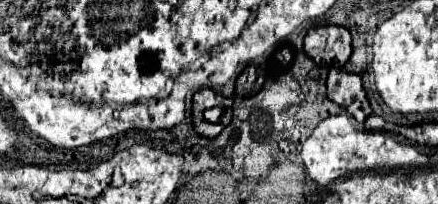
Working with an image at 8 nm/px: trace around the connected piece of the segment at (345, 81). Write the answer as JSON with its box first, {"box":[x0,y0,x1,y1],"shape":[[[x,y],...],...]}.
{"box":[326,69,370,121],"shape":[[[330,69],[326,87],[328,87],[328,99],[346,109],[352,107],[350,111],[356,119],[362,121],[370,115],[370,105],[368,105],[360,75],[346,73],[342,69]]]}

